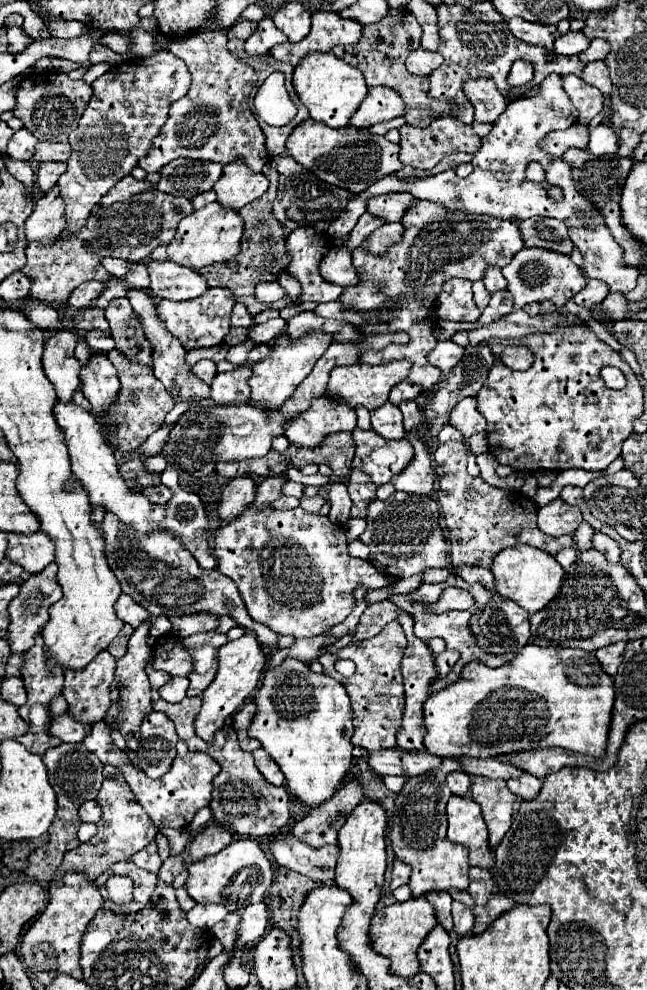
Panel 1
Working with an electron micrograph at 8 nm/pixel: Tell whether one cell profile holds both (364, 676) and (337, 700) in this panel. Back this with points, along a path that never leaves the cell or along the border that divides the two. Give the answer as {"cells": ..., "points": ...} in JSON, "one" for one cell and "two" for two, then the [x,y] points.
{"cells":"two","points":[[324,673],[343,684],[349,695],[354,726],[351,744],[354,747]]}

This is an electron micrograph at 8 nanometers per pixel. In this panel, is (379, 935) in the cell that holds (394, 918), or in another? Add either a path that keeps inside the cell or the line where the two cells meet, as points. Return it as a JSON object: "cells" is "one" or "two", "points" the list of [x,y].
{"cells":"one","points":[[388,929]]}

